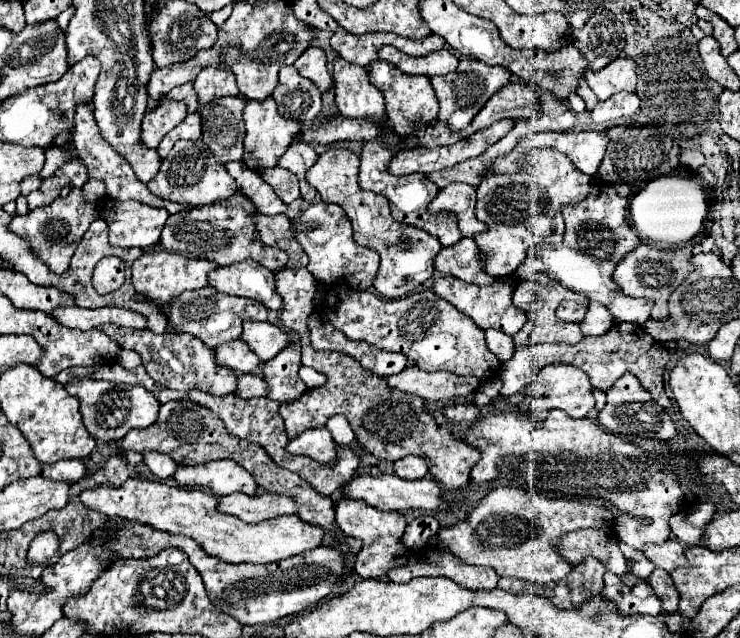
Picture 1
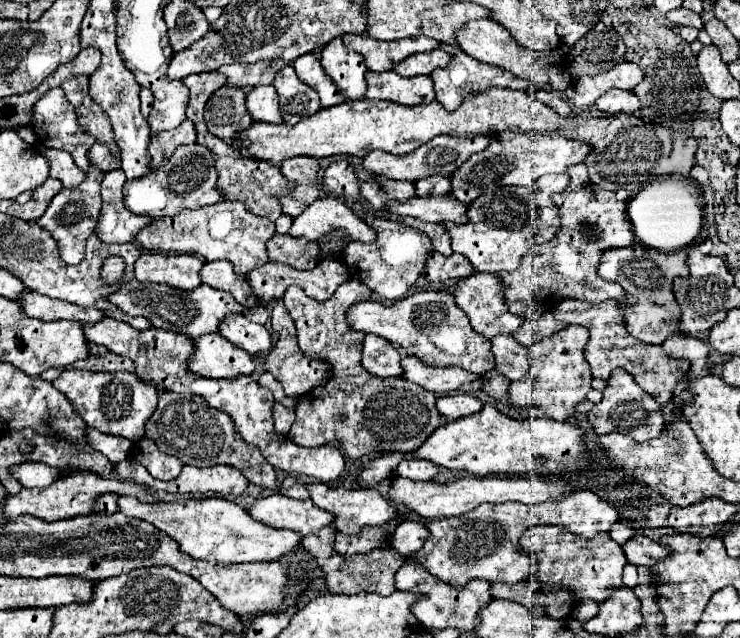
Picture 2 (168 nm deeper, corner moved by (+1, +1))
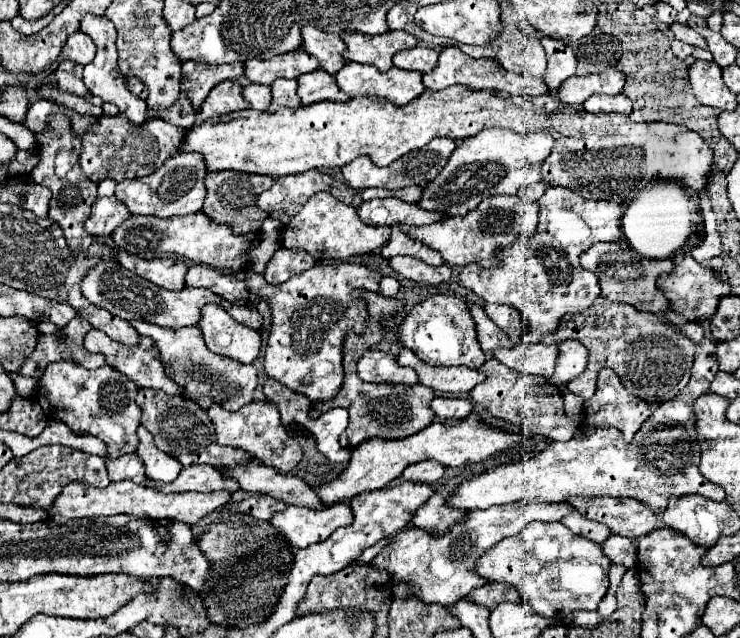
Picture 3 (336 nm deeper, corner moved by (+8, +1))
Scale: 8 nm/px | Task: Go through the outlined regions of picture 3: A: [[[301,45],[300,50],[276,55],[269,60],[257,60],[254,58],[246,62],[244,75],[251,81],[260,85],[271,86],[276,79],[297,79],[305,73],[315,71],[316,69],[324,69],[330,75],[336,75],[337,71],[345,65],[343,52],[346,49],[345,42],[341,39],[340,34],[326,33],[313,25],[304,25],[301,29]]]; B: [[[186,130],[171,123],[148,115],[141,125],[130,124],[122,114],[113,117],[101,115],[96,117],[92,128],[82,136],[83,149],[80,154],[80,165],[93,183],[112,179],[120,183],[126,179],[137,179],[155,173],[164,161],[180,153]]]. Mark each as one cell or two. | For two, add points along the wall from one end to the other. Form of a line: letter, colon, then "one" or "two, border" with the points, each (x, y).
A: two, border (300, 50), (304, 50), (309, 55), (314, 56), (322, 67)
B: one

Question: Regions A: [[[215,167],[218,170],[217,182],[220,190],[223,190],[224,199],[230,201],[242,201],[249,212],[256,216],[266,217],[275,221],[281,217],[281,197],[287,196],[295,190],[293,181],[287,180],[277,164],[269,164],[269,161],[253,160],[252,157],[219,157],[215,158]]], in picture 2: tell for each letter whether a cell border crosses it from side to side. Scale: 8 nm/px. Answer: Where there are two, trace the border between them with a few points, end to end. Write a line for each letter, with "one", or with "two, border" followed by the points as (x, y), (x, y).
A: one

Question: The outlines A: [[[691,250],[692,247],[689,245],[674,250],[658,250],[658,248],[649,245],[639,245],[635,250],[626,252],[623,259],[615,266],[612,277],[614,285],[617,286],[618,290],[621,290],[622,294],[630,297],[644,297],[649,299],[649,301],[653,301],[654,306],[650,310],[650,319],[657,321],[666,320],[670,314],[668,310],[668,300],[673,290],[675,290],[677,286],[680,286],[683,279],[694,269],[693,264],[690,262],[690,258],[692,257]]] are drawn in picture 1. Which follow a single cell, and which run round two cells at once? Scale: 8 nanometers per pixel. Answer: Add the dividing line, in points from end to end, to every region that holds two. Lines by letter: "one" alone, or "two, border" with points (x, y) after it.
A: one

